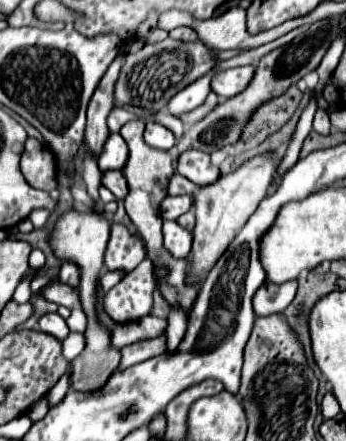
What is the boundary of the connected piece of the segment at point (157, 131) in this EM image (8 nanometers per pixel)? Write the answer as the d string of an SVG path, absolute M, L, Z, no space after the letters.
M146 123L146 131L144 131L144 141L150 147L162 149L162 151L170 151L176 145L176 139L172 135L170 129L158 125L158 123Z

